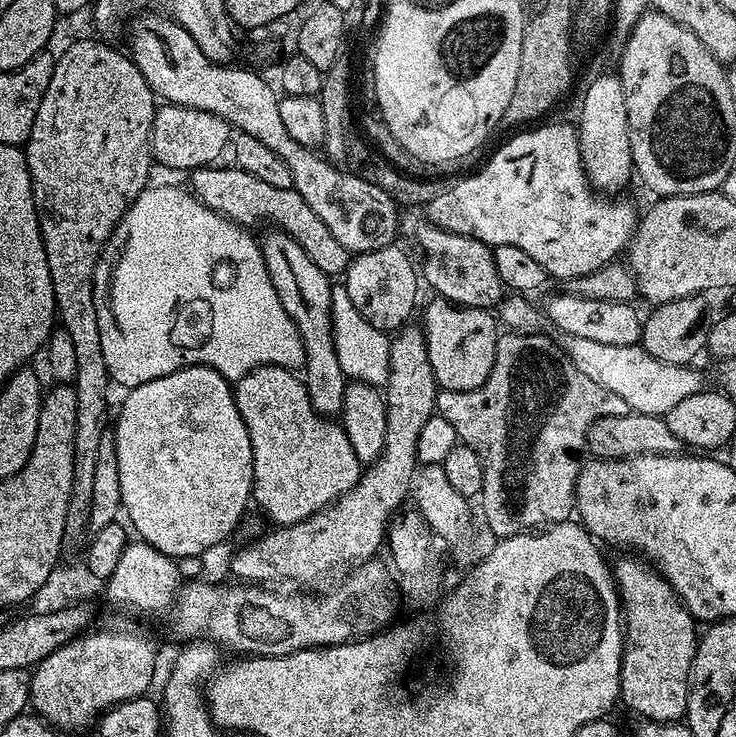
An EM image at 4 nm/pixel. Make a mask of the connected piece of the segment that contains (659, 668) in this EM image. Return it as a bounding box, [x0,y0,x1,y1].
[614,554,698,720]

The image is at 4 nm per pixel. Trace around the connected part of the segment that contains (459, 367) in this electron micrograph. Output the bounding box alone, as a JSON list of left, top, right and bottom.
[422,298,498,391]

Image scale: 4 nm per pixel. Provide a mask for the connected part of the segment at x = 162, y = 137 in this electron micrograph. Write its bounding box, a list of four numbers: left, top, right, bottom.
[152,102,230,173]

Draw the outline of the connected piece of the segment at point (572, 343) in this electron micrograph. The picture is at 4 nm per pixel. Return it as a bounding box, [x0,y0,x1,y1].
[558,335,706,417]

